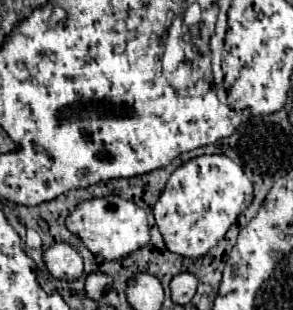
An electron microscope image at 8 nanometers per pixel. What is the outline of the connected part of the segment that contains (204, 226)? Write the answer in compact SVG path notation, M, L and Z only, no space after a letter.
M206 154L184 162L172 172L154 204L153 213L170 252L200 258L224 238L228 228L250 204L252 182L245 171L224 154Z

